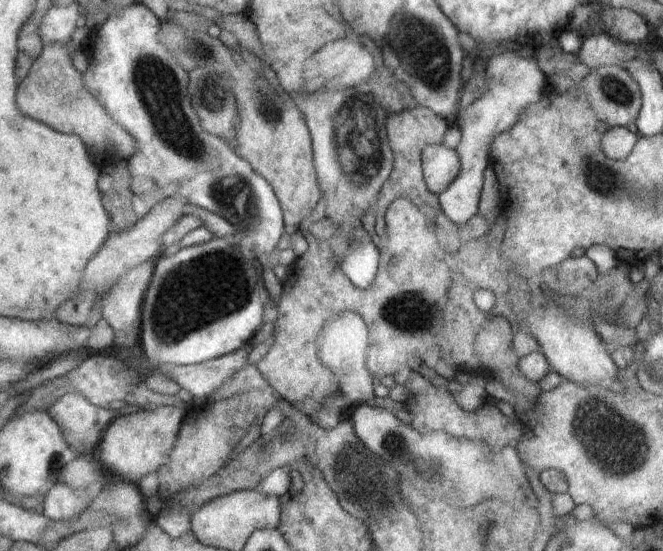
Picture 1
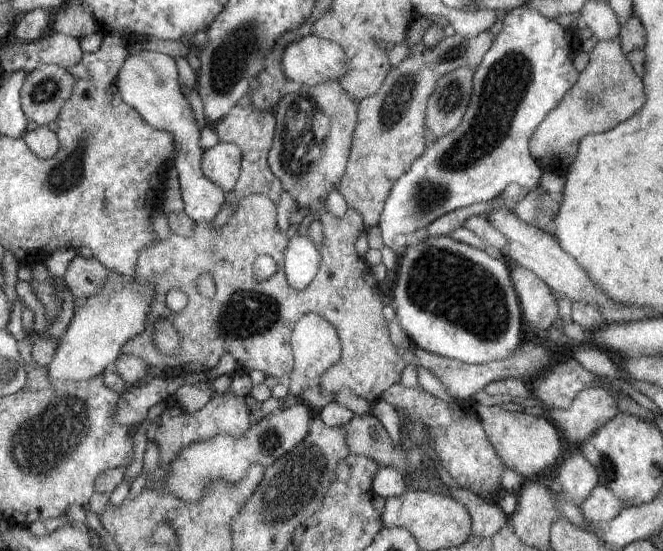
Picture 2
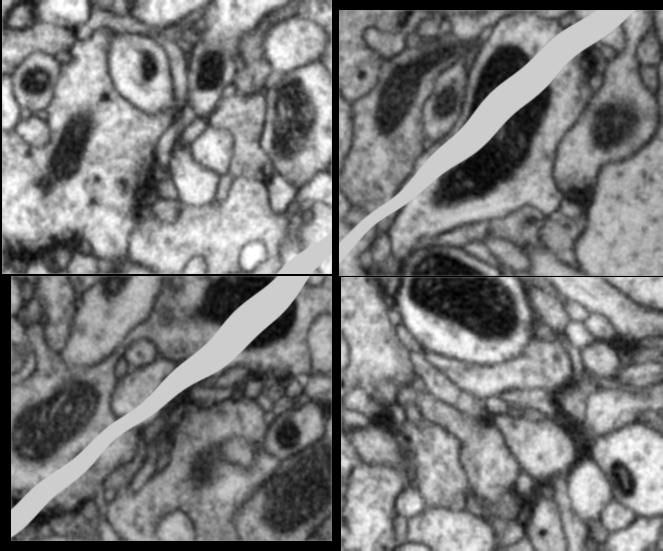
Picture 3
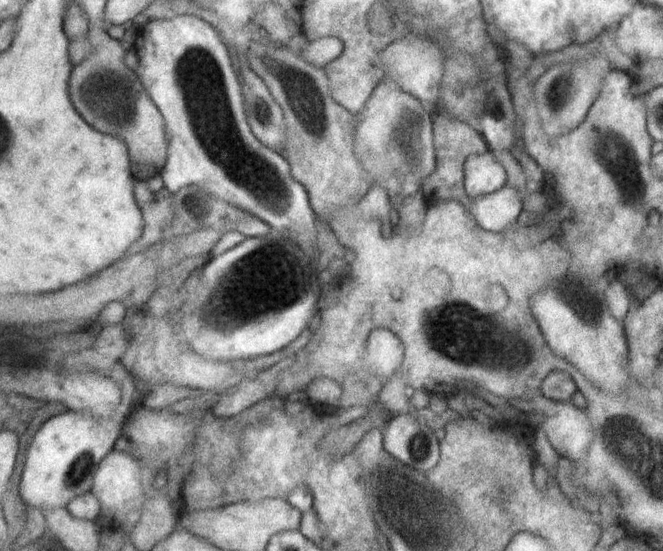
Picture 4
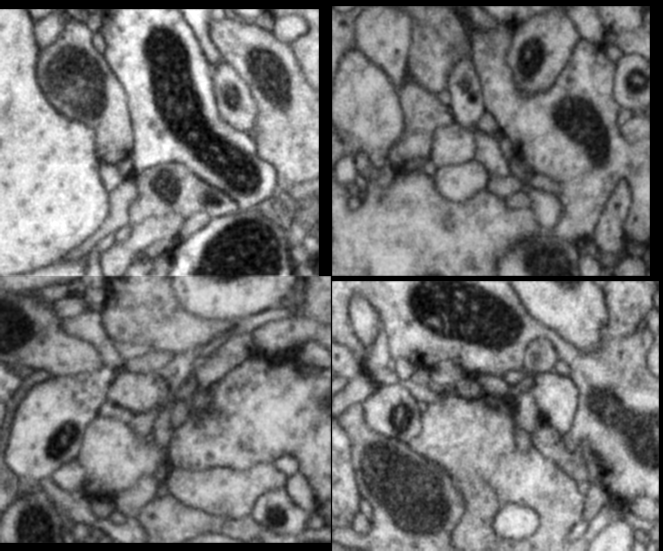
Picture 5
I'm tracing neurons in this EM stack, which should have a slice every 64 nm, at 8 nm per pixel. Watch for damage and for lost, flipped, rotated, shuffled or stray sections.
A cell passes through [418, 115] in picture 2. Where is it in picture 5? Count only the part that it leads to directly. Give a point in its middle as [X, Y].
[290, 116]

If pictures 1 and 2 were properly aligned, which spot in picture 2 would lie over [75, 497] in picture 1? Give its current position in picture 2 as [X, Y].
[587, 497]

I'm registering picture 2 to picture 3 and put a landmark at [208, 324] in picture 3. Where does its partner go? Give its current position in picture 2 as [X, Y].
[207, 345]

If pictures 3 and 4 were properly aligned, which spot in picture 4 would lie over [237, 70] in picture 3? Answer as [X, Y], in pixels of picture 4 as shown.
[461, 97]

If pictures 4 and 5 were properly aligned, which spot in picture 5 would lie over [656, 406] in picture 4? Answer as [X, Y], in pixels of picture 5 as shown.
[638, 373]

